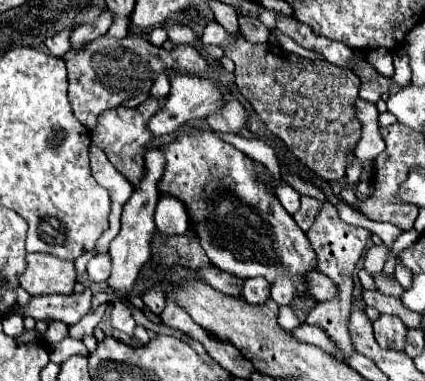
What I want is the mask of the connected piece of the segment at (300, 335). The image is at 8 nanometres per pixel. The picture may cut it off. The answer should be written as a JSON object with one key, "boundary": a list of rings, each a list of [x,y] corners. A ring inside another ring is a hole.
{"boundary":[[[303,323],[301,327],[293,329],[293,335],[295,335],[299,341],[303,341],[303,343],[317,345],[317,347],[321,347],[323,351],[335,355],[335,345],[331,345],[331,337],[327,337],[327,333],[323,333],[323,329],[319,329],[319,327],[313,327],[313,325]]]}

